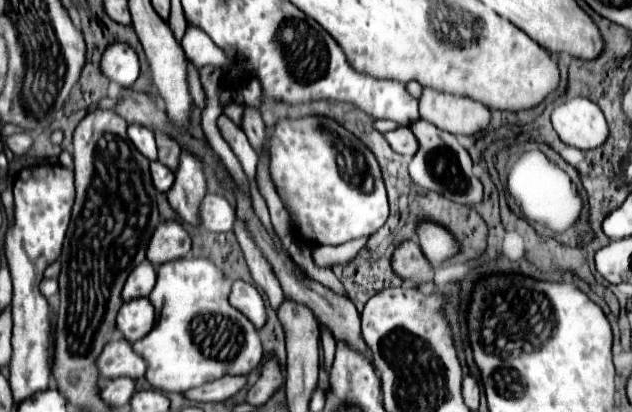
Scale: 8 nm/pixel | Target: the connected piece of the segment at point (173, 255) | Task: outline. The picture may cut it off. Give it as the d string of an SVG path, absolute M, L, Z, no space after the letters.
M163 222L155 228L151 244L147 246L147 260L153 266L161 266L171 260L185 258L191 250L191 238L177 222Z

